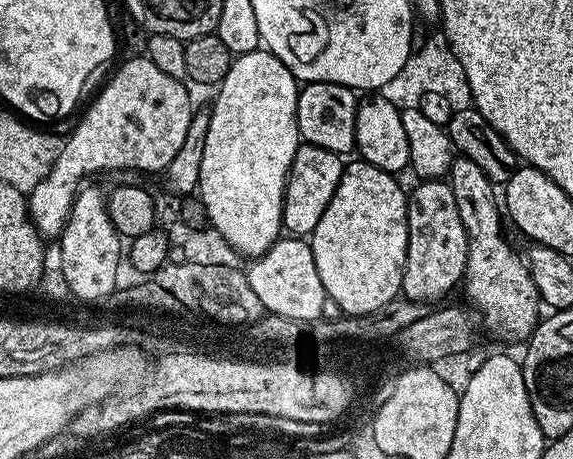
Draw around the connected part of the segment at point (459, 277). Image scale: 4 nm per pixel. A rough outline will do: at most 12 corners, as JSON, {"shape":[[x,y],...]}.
{"shape":[[446,179],[407,192],[402,295],[460,287],[467,235]]}

